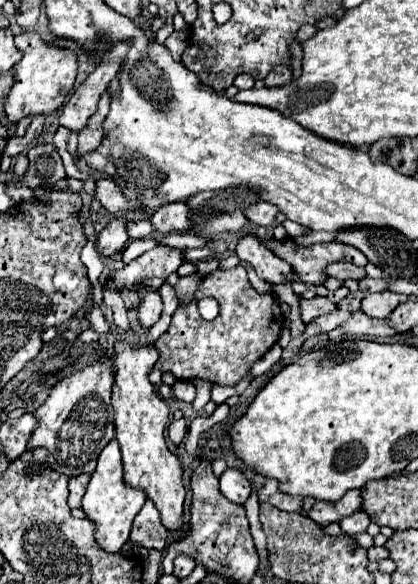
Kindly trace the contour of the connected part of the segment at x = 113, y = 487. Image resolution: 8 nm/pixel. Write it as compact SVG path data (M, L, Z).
M112 440L100 454L96 472L90 478L88 490L82 498L82 510L90 522L94 522L94 540L102 550L106 552L118 552L130 536L132 520L140 512L140 508L146 502L146 494L142 490L132 490L122 482L122 456L120 446L116 440Z

